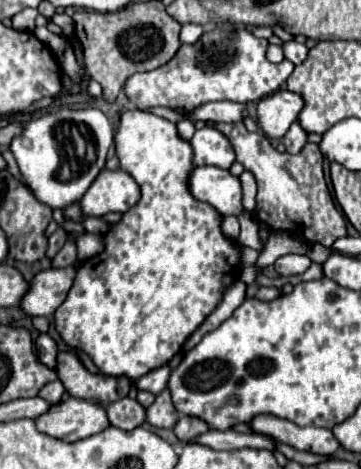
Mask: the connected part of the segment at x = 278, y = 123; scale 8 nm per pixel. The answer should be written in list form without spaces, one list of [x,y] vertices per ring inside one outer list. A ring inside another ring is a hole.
[[[277,90],[257,102],[255,120],[269,138],[281,140],[289,126],[297,120],[301,108],[303,100],[299,94],[289,90]]]

